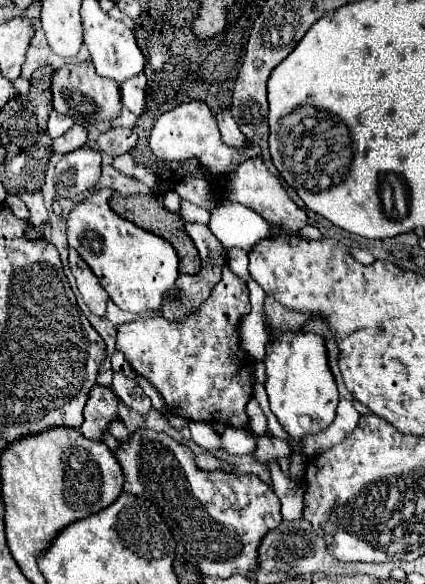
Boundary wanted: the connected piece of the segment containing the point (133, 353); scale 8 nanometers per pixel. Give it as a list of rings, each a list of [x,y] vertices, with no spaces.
[[[225,263],[223,279],[211,289],[211,297],[201,305],[197,315],[173,323],[165,321],[163,317],[141,317],[131,323],[117,327],[117,349],[123,351],[125,359],[131,367],[145,375],[153,387],[165,399],[167,411],[177,413],[189,421],[205,421],[205,423],[227,423],[229,427],[249,429],[249,417],[245,413],[247,401],[253,397],[253,357],[243,351],[241,339],[237,335],[237,325],[241,323],[243,315],[251,311],[249,303],[249,289],[243,279],[239,279],[231,267]]]

